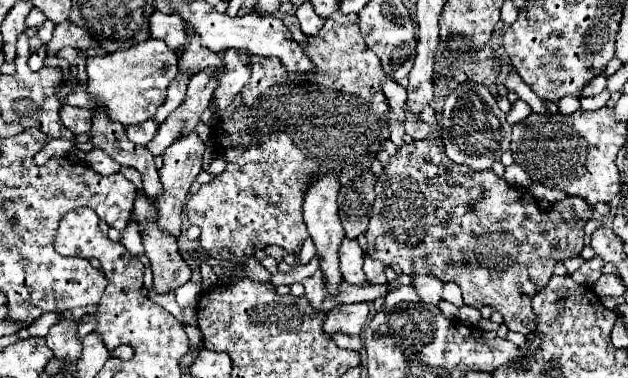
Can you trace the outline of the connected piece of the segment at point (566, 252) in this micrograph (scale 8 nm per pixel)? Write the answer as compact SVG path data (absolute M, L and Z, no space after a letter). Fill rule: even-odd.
M416 140L414 144L406 144L402 146L394 158L390 158L390 162L386 164L386 168L382 170L382 176L376 180L376 200L372 206L372 216L370 216L370 224L366 230L366 238L368 238L368 254L374 256L376 260L384 260L386 266L390 264L398 264L402 268L404 274L414 276L414 274L432 274L442 282L456 282L462 290L464 302L468 306L474 308L482 308L482 306L490 306L492 310L500 312L504 316L504 324L508 326L508 330L520 332L524 336L528 336L528 332L536 330L536 314L532 310L532 298L534 292L538 292L538 288L542 288L542 284L546 284L546 280L550 280L552 276L552 268L558 260L566 260L566 258L574 258L580 256L582 248L584 248L584 224L592 218L592 210L586 204L586 200L582 198L574 198L568 196L556 204L550 206L550 210L540 210L536 198L526 190L526 188L518 188L518 186L510 186L502 176L496 176L492 168L486 170L474 170L468 164L456 164L452 162L442 146L436 140Z

